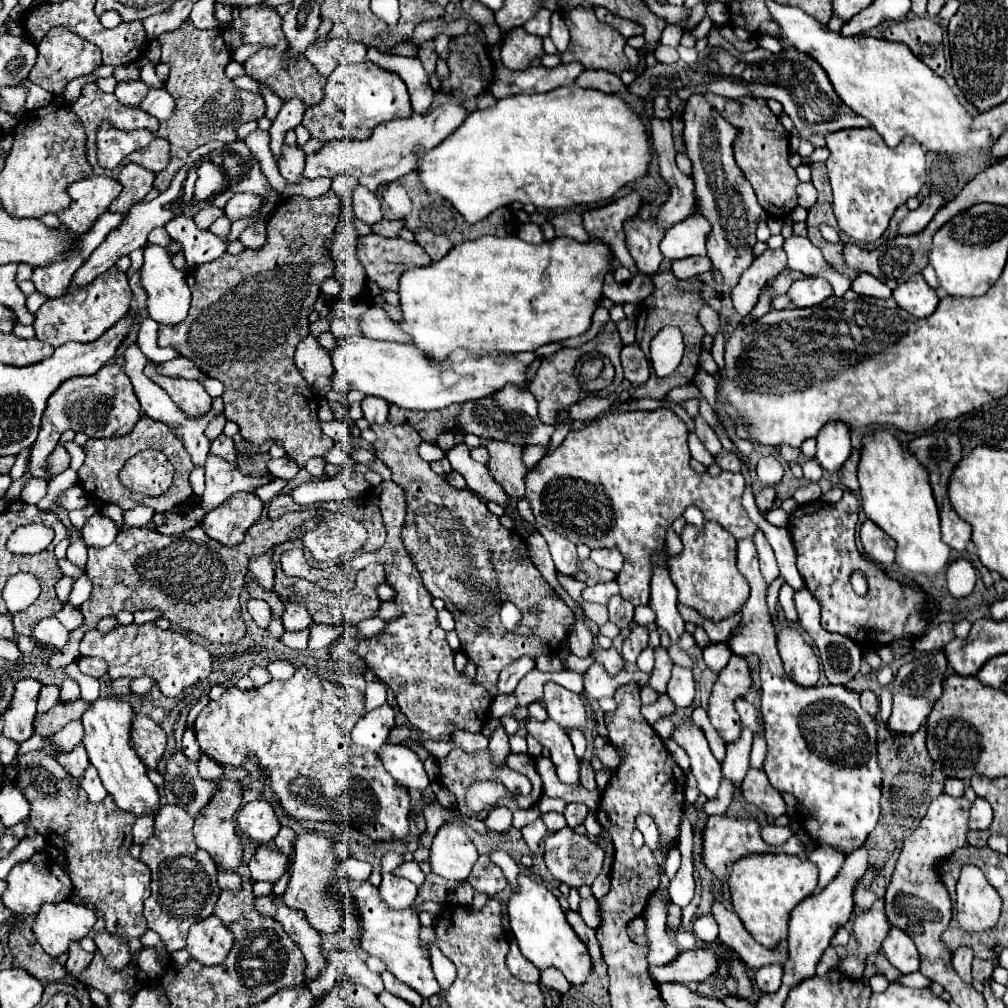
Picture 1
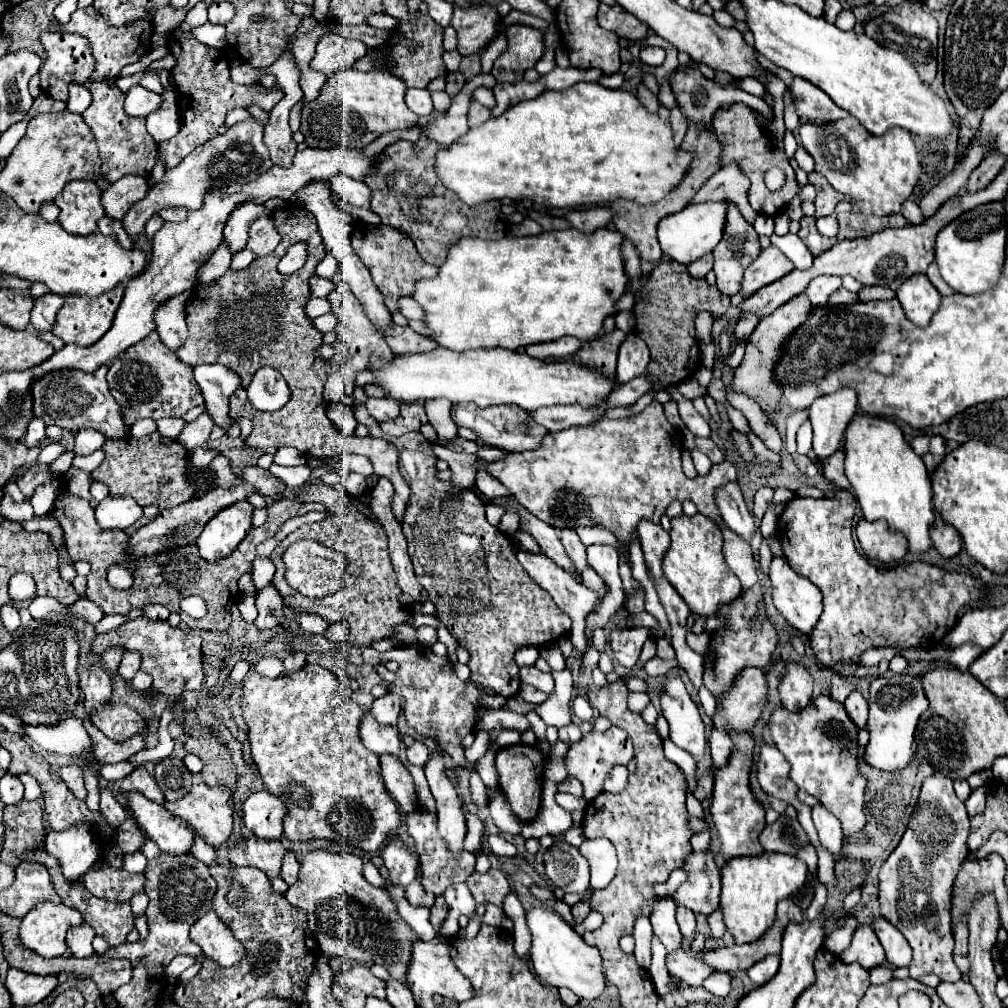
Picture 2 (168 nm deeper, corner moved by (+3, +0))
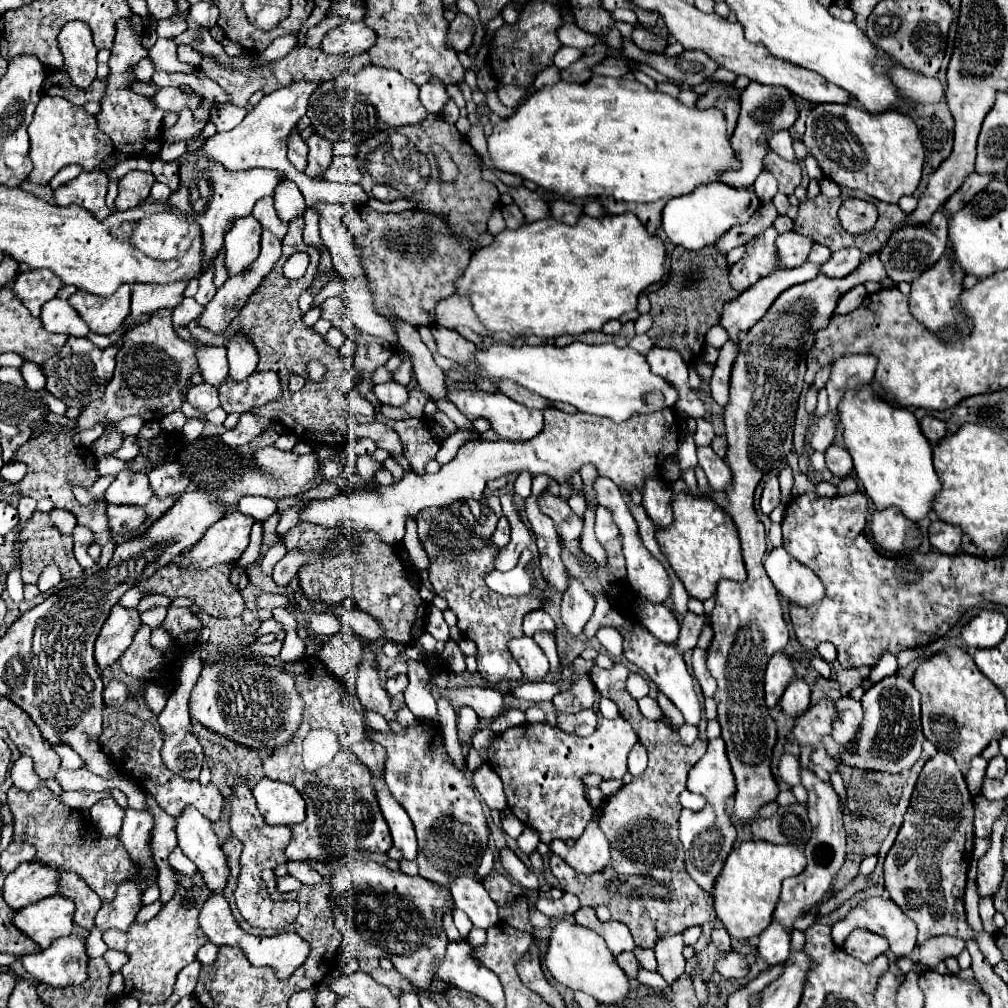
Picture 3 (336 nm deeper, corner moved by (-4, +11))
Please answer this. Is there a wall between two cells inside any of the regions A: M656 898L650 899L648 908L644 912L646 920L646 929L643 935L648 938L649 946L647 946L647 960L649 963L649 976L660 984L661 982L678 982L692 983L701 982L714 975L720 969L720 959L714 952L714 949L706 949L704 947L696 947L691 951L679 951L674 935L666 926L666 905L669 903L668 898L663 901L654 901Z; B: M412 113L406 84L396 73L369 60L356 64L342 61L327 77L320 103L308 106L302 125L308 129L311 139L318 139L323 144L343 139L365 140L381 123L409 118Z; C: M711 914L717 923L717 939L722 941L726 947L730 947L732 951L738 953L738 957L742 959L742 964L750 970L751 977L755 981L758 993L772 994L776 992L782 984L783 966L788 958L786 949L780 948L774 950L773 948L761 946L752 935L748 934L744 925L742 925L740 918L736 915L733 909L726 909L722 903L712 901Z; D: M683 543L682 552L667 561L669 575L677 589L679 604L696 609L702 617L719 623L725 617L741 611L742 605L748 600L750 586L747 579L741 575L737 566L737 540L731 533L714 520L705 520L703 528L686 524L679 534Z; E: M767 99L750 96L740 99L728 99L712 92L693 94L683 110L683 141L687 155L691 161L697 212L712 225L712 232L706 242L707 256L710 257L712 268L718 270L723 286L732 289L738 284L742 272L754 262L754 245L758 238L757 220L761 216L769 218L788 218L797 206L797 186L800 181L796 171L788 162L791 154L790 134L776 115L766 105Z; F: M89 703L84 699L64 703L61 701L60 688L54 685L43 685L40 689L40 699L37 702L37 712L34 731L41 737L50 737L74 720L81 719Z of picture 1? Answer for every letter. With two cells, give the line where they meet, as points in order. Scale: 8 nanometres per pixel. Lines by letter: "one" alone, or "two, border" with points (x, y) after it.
A: two, border (681, 952), (669, 963), (649, 966)
B: one
C: two, border (782, 966), (779, 963), (768, 963), (760, 965), (751, 971)
D: one
E: two, border (704, 94), (735, 130), (733, 160), (767, 215)
F: two, border (60, 699), (53, 707), (35, 718)

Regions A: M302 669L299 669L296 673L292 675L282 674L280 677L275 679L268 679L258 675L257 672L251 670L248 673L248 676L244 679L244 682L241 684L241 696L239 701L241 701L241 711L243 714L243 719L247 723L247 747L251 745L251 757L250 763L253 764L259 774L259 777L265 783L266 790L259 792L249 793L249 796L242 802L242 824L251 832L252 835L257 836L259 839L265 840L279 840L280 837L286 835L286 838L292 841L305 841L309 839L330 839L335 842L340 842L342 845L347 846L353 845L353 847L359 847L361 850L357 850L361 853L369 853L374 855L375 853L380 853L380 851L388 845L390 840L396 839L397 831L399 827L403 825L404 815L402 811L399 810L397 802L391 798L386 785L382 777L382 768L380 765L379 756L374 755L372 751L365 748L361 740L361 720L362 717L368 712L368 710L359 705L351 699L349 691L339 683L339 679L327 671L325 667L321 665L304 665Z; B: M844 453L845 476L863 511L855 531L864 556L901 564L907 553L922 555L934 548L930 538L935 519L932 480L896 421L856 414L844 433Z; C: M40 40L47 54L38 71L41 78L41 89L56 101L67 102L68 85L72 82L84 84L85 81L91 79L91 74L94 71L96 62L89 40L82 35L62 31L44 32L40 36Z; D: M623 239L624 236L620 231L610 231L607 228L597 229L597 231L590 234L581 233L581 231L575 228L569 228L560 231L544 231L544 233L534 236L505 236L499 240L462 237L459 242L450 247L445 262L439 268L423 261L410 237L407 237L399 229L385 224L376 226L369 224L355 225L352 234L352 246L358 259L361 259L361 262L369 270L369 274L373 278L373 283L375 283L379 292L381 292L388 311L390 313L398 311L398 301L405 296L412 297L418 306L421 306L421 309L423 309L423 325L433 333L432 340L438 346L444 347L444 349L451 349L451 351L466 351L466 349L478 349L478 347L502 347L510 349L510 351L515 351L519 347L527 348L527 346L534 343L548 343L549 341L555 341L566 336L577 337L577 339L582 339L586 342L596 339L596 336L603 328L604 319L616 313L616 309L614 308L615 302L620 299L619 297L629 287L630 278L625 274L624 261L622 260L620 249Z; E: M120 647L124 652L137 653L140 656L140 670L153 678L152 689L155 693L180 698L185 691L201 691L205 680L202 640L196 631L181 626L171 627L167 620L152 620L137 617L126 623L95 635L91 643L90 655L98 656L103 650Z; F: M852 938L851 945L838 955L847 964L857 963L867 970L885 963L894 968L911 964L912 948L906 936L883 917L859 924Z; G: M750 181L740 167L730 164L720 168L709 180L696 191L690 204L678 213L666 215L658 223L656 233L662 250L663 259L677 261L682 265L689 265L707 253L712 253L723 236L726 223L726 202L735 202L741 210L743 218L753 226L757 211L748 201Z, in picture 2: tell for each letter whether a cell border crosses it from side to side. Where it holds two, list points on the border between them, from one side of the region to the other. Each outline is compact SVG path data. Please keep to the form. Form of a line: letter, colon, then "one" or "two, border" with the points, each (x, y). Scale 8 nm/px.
A: two, border (265, 790), (283, 801), (284, 832)
B: two, border (862, 518), (882, 519), (892, 530), (899, 532), (904, 537), (908, 552)
C: one
D: two, border (438, 268), (434, 277), (419, 278), (413, 284), (412, 293), (409, 295)
E: one
F: two, border (872, 922), (871, 926), (885, 953), (886, 962)
G: two, border (725, 202), (707, 201), (690, 204)

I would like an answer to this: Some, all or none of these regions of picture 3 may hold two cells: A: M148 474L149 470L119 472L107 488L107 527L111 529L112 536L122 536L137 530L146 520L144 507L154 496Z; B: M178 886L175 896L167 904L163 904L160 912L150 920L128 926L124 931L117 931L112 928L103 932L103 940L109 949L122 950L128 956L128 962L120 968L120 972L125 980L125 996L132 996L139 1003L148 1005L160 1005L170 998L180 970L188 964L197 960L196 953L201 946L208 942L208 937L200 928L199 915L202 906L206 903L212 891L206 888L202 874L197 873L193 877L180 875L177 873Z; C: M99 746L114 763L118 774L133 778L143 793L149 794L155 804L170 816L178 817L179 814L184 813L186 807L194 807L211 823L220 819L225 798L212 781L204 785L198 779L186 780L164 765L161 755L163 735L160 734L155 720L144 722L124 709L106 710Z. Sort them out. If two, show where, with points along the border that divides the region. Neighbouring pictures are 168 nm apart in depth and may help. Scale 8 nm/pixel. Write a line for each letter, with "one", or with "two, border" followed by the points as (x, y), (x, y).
A: two, border (107, 503), (125, 505), (143, 507)
B: one
C: one

